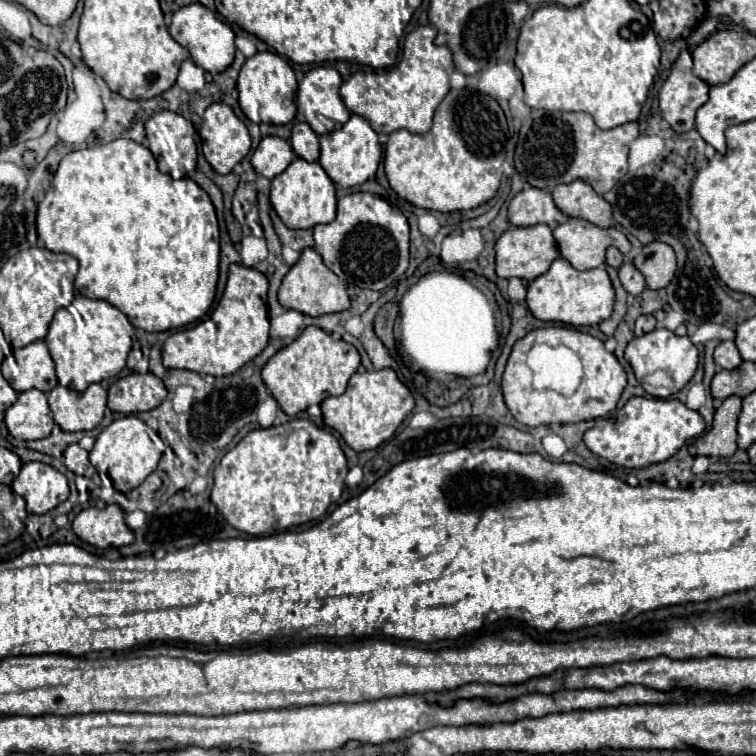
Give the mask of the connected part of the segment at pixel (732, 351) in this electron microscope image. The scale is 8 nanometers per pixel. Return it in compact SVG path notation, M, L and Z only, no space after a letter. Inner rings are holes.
M727 340L727 342L721 342L717 348L715 348L715 364L723 370L735 370L739 364L741 364L741 354L735 346L733 340Z

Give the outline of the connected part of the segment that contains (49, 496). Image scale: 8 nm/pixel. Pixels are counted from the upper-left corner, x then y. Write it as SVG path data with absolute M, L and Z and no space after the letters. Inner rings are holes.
M43 462L23 464L11 488L25 498L27 510L33 514L45 514L53 510L69 496L67 478L59 470Z

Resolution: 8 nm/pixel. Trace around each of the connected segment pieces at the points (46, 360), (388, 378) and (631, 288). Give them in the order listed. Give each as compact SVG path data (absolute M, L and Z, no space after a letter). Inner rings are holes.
M43 340L13 350L11 356L3 360L1 374L13 386L15 392L25 392L31 388L49 392L57 386L55 366Z
M393 368L357 372L351 376L349 386L341 396L329 396L321 404L325 424L337 430L343 436L343 440L357 452L373 450L385 440L389 440L413 408L415 398L411 390L397 378Z
M623 260L623 264L619 266L619 280L621 280L623 288L633 296L641 294L645 290L645 286L647 286L643 274L635 268L635 264L631 260Z

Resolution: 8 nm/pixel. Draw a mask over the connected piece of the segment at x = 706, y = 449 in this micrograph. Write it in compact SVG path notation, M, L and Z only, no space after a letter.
M729 396L715 412L715 420L709 432L689 444L693 456L733 456L737 450L737 420L741 414L741 398Z

